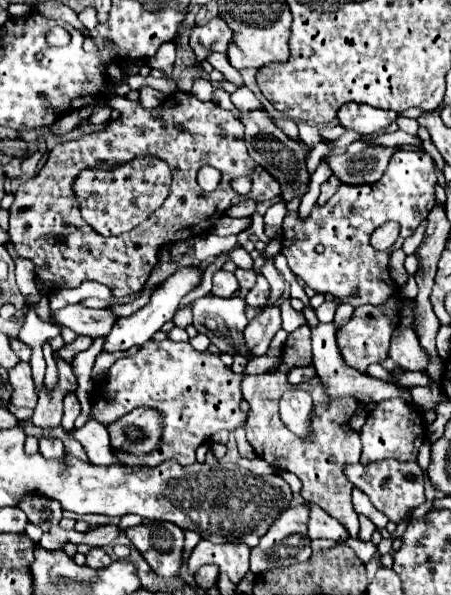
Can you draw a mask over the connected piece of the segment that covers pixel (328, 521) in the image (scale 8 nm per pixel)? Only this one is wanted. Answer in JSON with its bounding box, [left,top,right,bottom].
[307,502,347,540]

